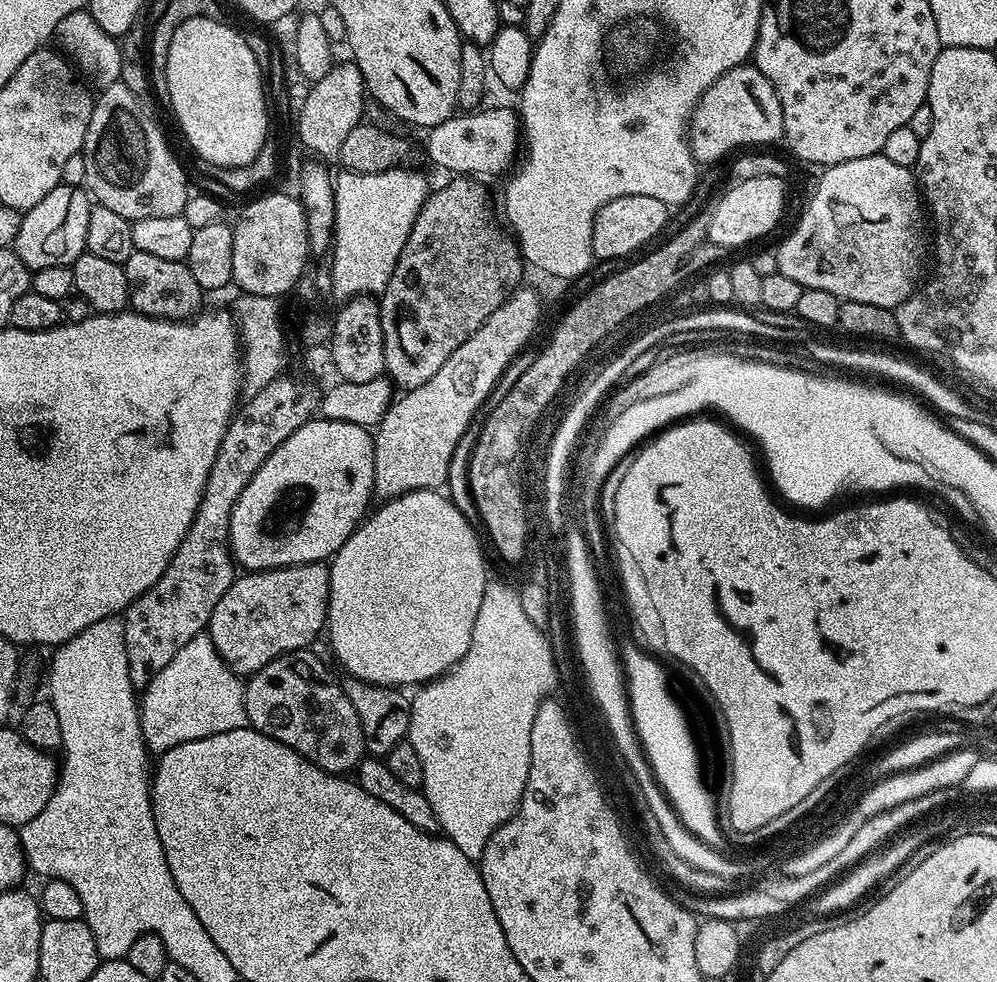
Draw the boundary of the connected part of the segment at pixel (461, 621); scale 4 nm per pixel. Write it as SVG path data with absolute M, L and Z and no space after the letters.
M427 488L414 490L392 500L383 501L380 509L369 511L364 519L357 524L350 538L338 549L330 561L330 598L328 599L328 623L326 637L336 660L348 671L347 675L354 680L365 680L367 684L380 684L384 688L416 684L423 686L429 680L443 676L448 669L464 657L466 650L470 650L474 622L478 618L478 606L482 606L482 594L486 577L484 577L484 552L480 549L480 540L472 529L472 524L444 497L440 490Z

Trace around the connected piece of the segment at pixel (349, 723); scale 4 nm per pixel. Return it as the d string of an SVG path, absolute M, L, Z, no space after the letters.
M312 650L282 654L266 662L262 670L247 677L244 684L244 705L249 728L290 746L298 754L314 762L314 766L331 772L334 776L351 773L365 759L362 726L358 722L358 714L354 714L354 706L350 706L350 698L344 693L344 685L328 673L327 666Z

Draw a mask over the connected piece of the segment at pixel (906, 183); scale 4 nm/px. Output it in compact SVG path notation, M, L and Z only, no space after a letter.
M881 154L834 164L823 172L808 209L776 252L775 271L794 278L804 289L826 290L826 294L834 294L842 302L870 302L870 306L894 310L916 291L924 255L930 252L929 245L927 248L920 237L920 224L916 221L920 208L922 212L922 192L913 169L897 166Z

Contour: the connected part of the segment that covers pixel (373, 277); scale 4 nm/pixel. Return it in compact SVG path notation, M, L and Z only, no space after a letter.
M397 166L386 172L340 170L340 173L335 173L334 183L336 232L330 249L333 254L333 297L337 301L348 302L356 297L383 293L384 287L390 282L390 274L394 274L398 254L402 254L402 246L406 246L406 238L410 238L414 218L418 218L430 195L428 180L420 172L411 172L408 166Z

